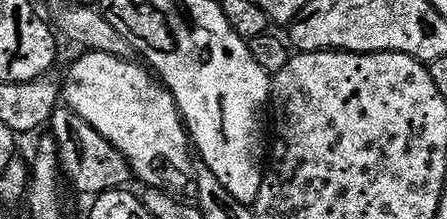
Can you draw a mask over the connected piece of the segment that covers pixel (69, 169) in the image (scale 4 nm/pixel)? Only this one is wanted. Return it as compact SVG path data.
M59 106L53 112L51 135L57 144L57 157L61 160L61 171L73 179L73 184L89 198L96 198L111 188L121 188L131 180L129 162L121 151L113 145L99 130L95 130L87 121L68 106Z

